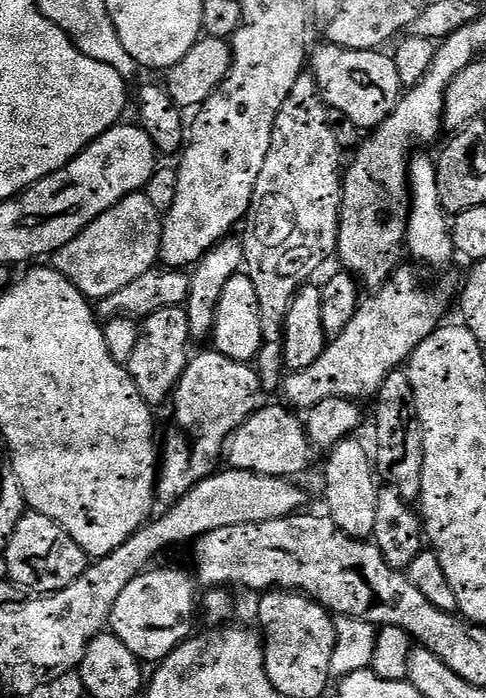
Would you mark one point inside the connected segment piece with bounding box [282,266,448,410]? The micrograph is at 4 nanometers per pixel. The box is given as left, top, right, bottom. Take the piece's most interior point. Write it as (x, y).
(382, 336)

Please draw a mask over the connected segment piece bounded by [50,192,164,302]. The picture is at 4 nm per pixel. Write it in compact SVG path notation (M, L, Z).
M135 192L106 210L106 214L94 218L90 226L54 253L50 264L89 301L99 302L110 294L118 294L122 286L130 286L134 278L142 278L146 270L157 267L163 229L162 213L154 210L144 192Z

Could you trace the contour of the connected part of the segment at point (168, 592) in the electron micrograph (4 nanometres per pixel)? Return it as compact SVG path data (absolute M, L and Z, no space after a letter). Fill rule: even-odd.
M156 568L135 576L112 607L110 631L142 662L163 662L193 635L192 611L198 608L198 584L180 568ZM153 571L153 572L152 572ZM192 580L193 581L192 581Z

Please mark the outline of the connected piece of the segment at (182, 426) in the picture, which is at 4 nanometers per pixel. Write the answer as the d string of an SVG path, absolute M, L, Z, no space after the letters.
M215 350L207 351L208 352L200 352L197 356L195 353L195 355L189 359L186 370L182 374L182 378L180 379L179 384L177 384L174 393L174 405L176 404L176 409L172 412L172 429L169 430L168 437L165 438L164 444L162 440L162 463L158 468L158 500L159 503L164 503L164 506L175 504L176 501L181 500L195 484L202 482L207 476L211 476L213 472L217 471L219 464L216 463L218 463L219 460L221 463L222 457L226 452L226 445L228 441L232 439L232 435L235 434L235 432L238 431L238 429L240 429L258 409L265 407L266 404L266 400L264 400L266 399L266 393L262 386L262 382L260 381L260 373L256 371L252 364L234 362L230 358L226 358L226 354L222 354Z

